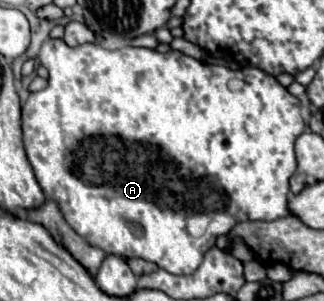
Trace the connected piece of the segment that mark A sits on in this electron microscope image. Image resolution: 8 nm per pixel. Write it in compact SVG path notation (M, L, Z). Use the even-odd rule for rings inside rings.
M46 40L38 52L38 60L50 72L50 86L40 92L32 92L22 108L22 130L28 160L46 198L58 202L66 222L90 244L102 248L106 254L118 254L122 258L146 258L148 262L158 264L170 274L192 274L200 266L204 254L214 246L216 238L226 234L238 220L278 220L290 214L286 202L290 192L288 178L296 170L294 142L306 130L306 124L300 112L298 98L294 98L274 76L266 74L260 68L244 68L234 72L224 66L208 66L206 62L200 62L174 50L166 54L160 54L150 48L132 46L108 50L100 44L84 44L70 48L64 44L64 40ZM194 214L212 216L208 230L200 238L194 238L186 228L186 220Z

